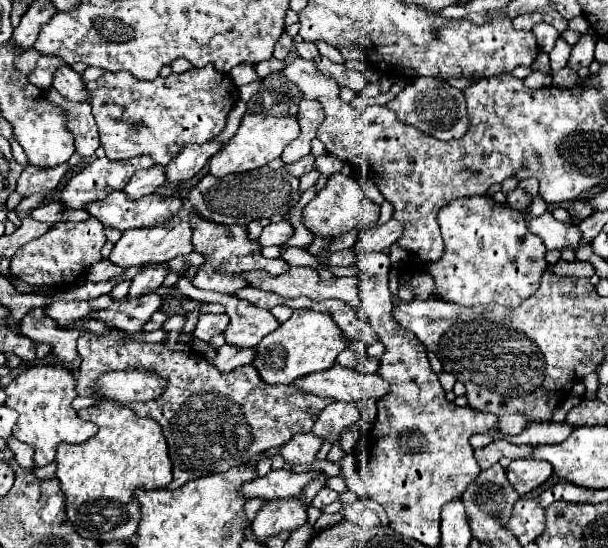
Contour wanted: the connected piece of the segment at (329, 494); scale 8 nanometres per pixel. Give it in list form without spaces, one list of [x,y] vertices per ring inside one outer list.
[[[323,487],[323,491],[319,491],[319,493],[315,495],[315,499],[311,501],[311,507],[321,509],[323,505],[333,503],[333,501],[337,501],[337,499],[339,499],[339,493],[337,493],[337,491],[331,491],[329,487]]]

